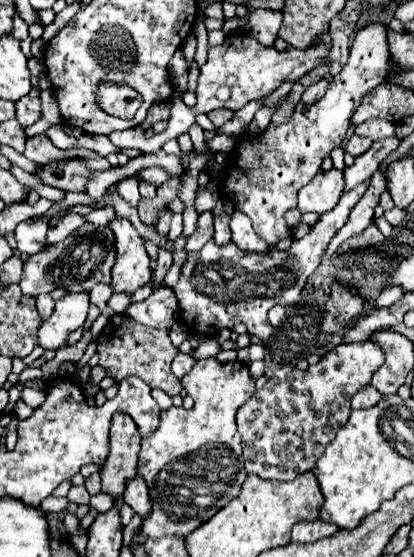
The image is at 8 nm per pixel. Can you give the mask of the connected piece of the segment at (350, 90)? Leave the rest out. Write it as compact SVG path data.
M369 24L361 28L353 40L347 64L335 76L327 94L319 102L307 108L299 104L289 122L279 126L269 124L259 136L243 136L229 154L223 192L235 202L237 210L243 210L251 218L255 232L267 244L275 246L279 240L291 236L283 214L289 208L297 208L297 192L321 172L323 158L343 144L351 116L361 104L361 98L371 88L385 82L387 60L391 56L387 32L389 28L383 24Z

